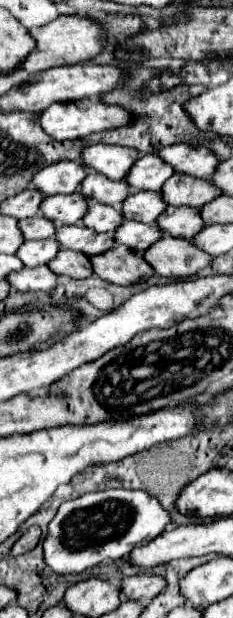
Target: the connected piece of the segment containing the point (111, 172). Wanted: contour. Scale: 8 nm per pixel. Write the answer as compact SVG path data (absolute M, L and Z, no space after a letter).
M98 143L98 145L84 147L82 165L106 175L112 181L120 181L124 179L124 175L128 173L128 169L134 165L138 157L140 155L136 149Z

